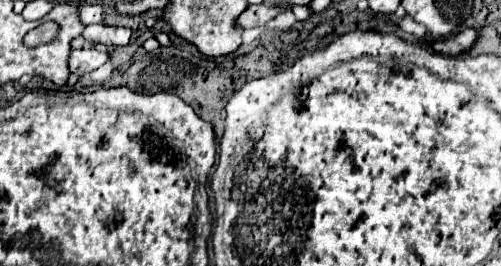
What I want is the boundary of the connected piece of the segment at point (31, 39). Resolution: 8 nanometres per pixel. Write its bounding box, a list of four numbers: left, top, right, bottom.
[24,23,58,47]

